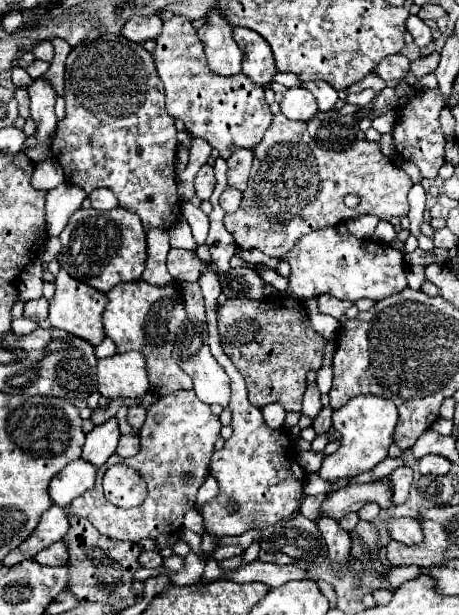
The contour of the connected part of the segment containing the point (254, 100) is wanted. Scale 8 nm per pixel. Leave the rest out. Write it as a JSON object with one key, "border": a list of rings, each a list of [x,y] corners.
{"border":[[[171,17],[163,23],[163,33],[157,37],[157,47],[153,51],[157,73],[165,85],[165,103],[167,113],[185,123],[185,129],[203,137],[213,149],[227,159],[235,149],[249,147],[253,149],[269,127],[273,113],[265,101],[265,89],[257,83],[251,83],[245,75],[219,77],[211,73],[205,61],[203,45],[197,39],[187,17]]]}

